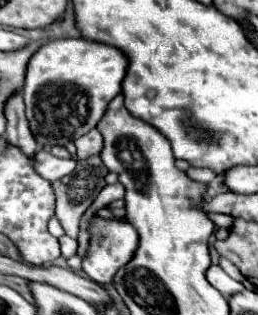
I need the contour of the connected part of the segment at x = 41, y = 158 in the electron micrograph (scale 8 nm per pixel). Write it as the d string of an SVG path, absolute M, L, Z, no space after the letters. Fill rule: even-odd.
M39 149L33 157L33 165L35 165L35 171L47 179L47 181L57 181L65 175L69 175L73 169L75 169L75 159L59 159L55 155L51 155L49 151L43 151Z

